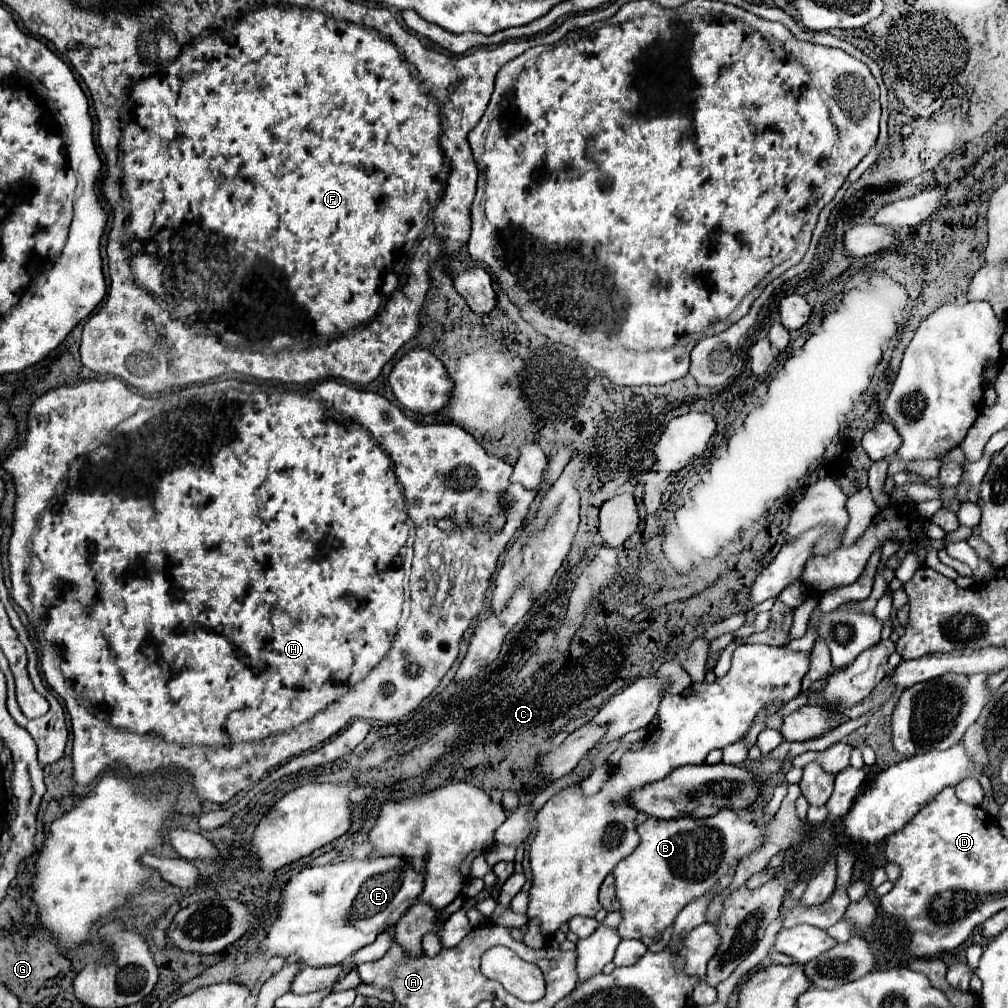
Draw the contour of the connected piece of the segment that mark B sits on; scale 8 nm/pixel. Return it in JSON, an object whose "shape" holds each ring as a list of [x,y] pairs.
{"shape":[[[720,811],[706,819],[680,817],[666,821],[650,817],[638,825],[638,833],[642,841],[636,851],[612,871],[622,913],[618,933],[622,939],[650,937],[656,941],[690,901],[704,897],[730,867],[762,847],[766,835],[764,827],[740,819],[736,811]]]}

